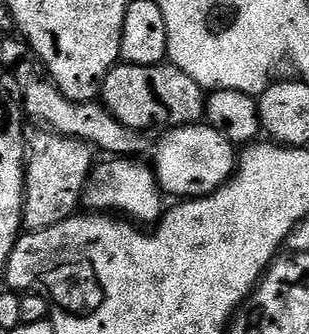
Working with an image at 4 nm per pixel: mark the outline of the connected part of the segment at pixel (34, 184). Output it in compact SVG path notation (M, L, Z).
M46 128L39 130L28 139L25 144L25 172L27 182L23 188L23 229L29 233L45 231L49 227L57 227L57 223L67 221L70 217L80 212L85 201L87 181L91 177L91 171L97 164L96 150L81 139L66 137Z

